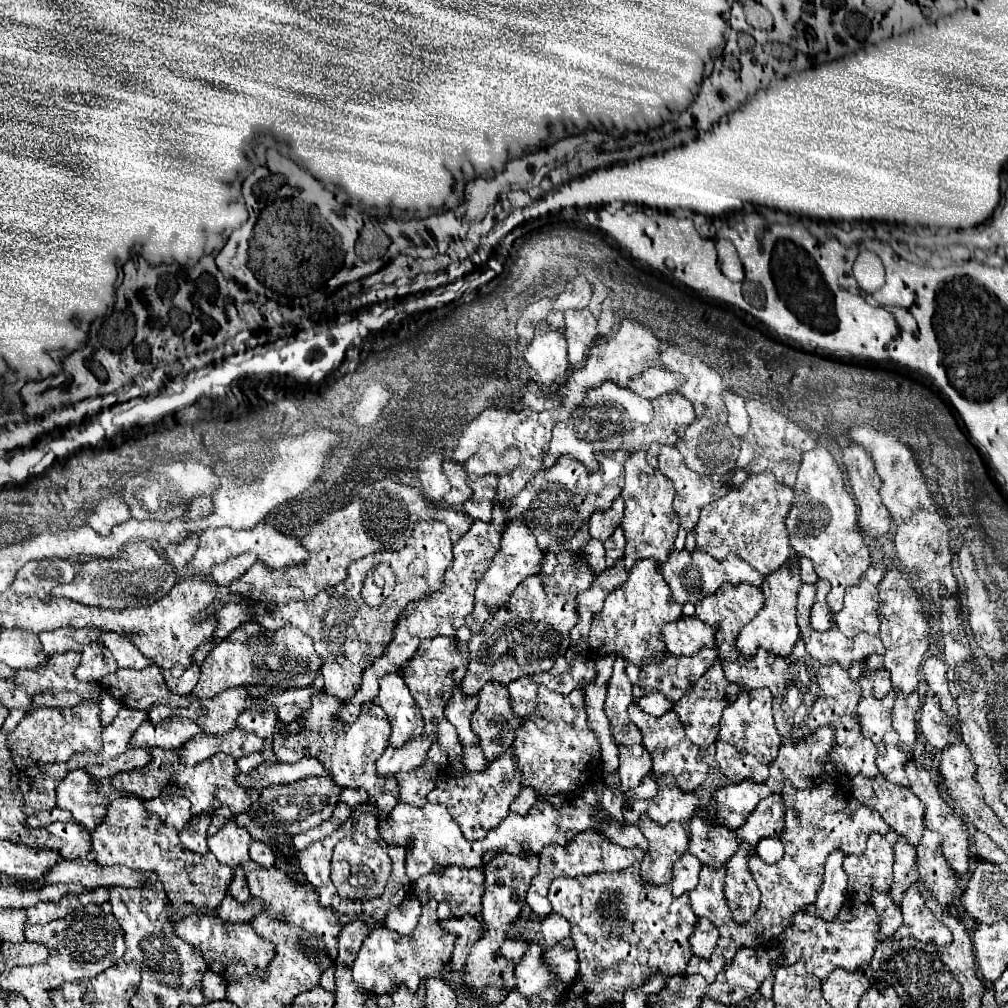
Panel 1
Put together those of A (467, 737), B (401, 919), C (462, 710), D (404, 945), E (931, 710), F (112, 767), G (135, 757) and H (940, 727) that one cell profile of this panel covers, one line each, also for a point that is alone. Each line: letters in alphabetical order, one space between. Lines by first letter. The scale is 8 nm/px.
A C
B
D
E H
F G

